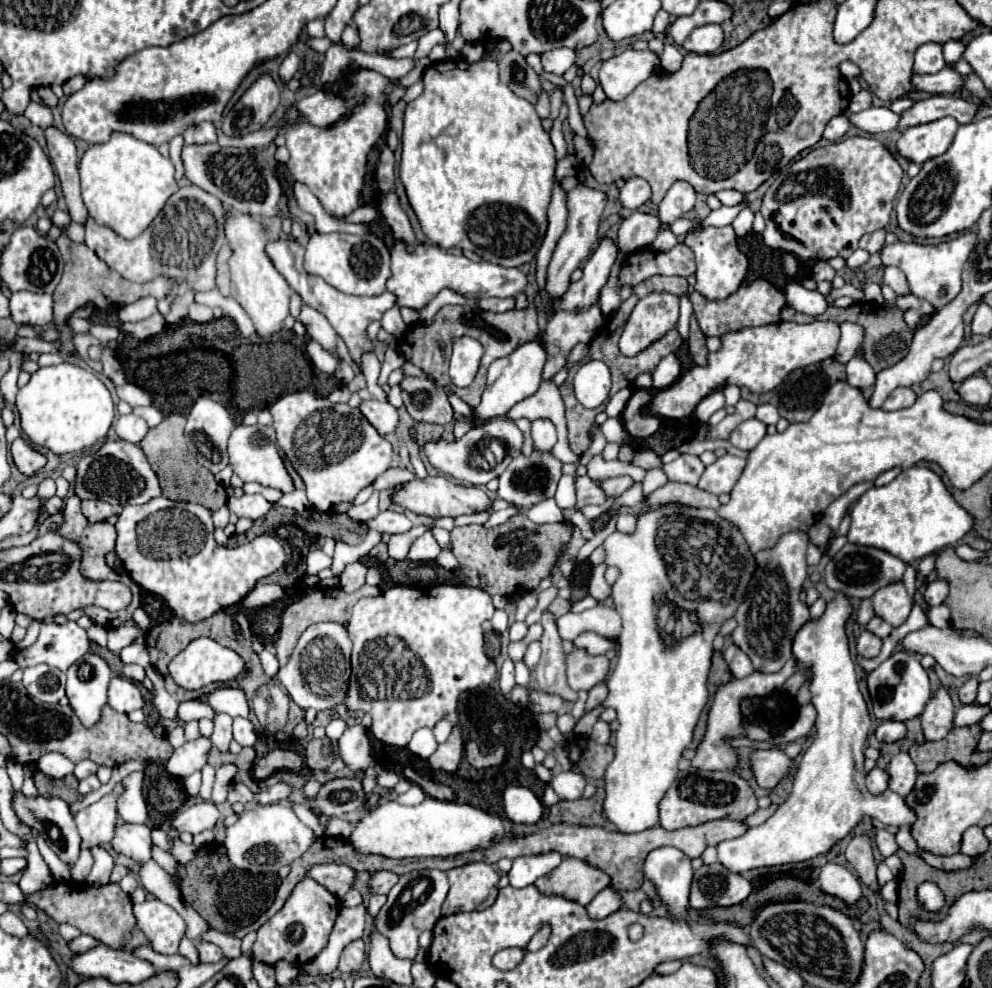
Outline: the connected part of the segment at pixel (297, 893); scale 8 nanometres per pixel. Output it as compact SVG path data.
M303 878L291 890L283 908L257 930L257 940L253 944L251 954L253 960L269 966L273 966L279 960L287 960L295 966L307 964L307 960L315 958L327 946L327 938L333 930L337 914L339 914L339 900L315 880Z

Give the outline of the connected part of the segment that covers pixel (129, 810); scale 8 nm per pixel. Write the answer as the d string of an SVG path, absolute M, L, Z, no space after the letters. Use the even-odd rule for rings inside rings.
M133 772L129 774L123 784L127 786L127 790L121 794L119 798L119 816L123 822L129 824L145 824L148 819L147 802L143 794L141 794L141 786L143 786L144 772Z

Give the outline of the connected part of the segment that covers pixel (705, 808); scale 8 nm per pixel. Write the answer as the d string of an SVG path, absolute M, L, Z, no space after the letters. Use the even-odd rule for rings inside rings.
M689 768L689 770L679 772L673 786L667 790L663 800L659 802L659 824L665 830L679 830L679 828L689 828L689 826L699 826L699 824L709 822L709 820L719 820L719 818L743 820L749 814L755 814L757 810L759 810L757 808L757 796L753 794L751 786L739 774L735 774L735 772L705 772L705 774L699 774L699 770Z

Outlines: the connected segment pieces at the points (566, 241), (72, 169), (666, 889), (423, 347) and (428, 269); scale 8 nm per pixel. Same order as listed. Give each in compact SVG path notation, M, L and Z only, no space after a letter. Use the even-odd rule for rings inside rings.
M577 184L571 192L567 192L567 208L569 208L569 218L567 218L567 230L561 236L553 258L549 262L549 272L547 272L547 294L551 298L559 298L565 294L565 290L569 288L569 276L573 274L575 268L579 268L581 260L589 256L595 240L597 240L597 228L599 228L599 218L603 214L607 196L599 190L587 188L583 184Z
M55 126L45 130L47 136L47 150L49 158L55 166L55 172L63 186L63 196L67 202L67 212L73 222L85 226L87 222L87 208L81 200L81 188L79 188L79 172L77 172L77 152L71 138L63 132L59 132Z
M661 847L647 855L643 872L647 880L655 882L657 894L671 914L687 920L687 898L693 878L691 860L674 847Z
M443 306L437 312L431 326L415 324L415 334L413 334L413 326L409 326L409 330L403 334L399 346L401 346L401 352L403 352L405 360L413 362L425 374L433 376L433 380L439 386L455 392L469 406L477 406L479 398L483 394L485 374L487 374L489 364L493 360L497 360L497 358L509 356L517 346L535 340L537 334L539 334L539 314L537 314L535 306L527 306L525 310L509 310L509 312L503 312L503 314L483 312L477 306ZM457 336L471 336L471 338L479 340L483 344L483 348L485 348L479 372L477 372L475 380L467 388L453 386L451 380L449 380L449 374L447 374L447 362L449 362L449 356L451 356L451 338L457 338ZM413 344L415 344L415 350L413 350Z
M401 242L391 248L391 278L387 290L395 294L399 308L423 310L443 288L451 288L465 298L509 298L525 292L527 276L519 268L505 268L491 262L471 262L465 256L453 256L437 246L419 244L413 254Z

